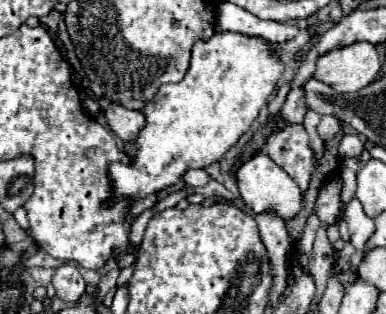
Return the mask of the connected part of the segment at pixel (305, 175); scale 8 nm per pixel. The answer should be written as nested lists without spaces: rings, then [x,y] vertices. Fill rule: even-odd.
[[[285,124],[283,128],[271,130],[265,142],[265,154],[277,162],[301,190],[309,188],[315,158],[303,124]]]

